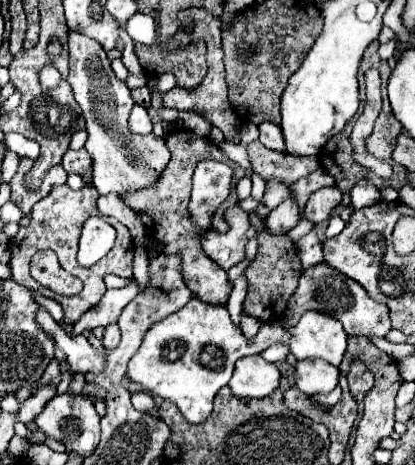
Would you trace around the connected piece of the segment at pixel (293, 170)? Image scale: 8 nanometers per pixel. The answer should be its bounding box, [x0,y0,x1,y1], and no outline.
[248,140,318,184]

